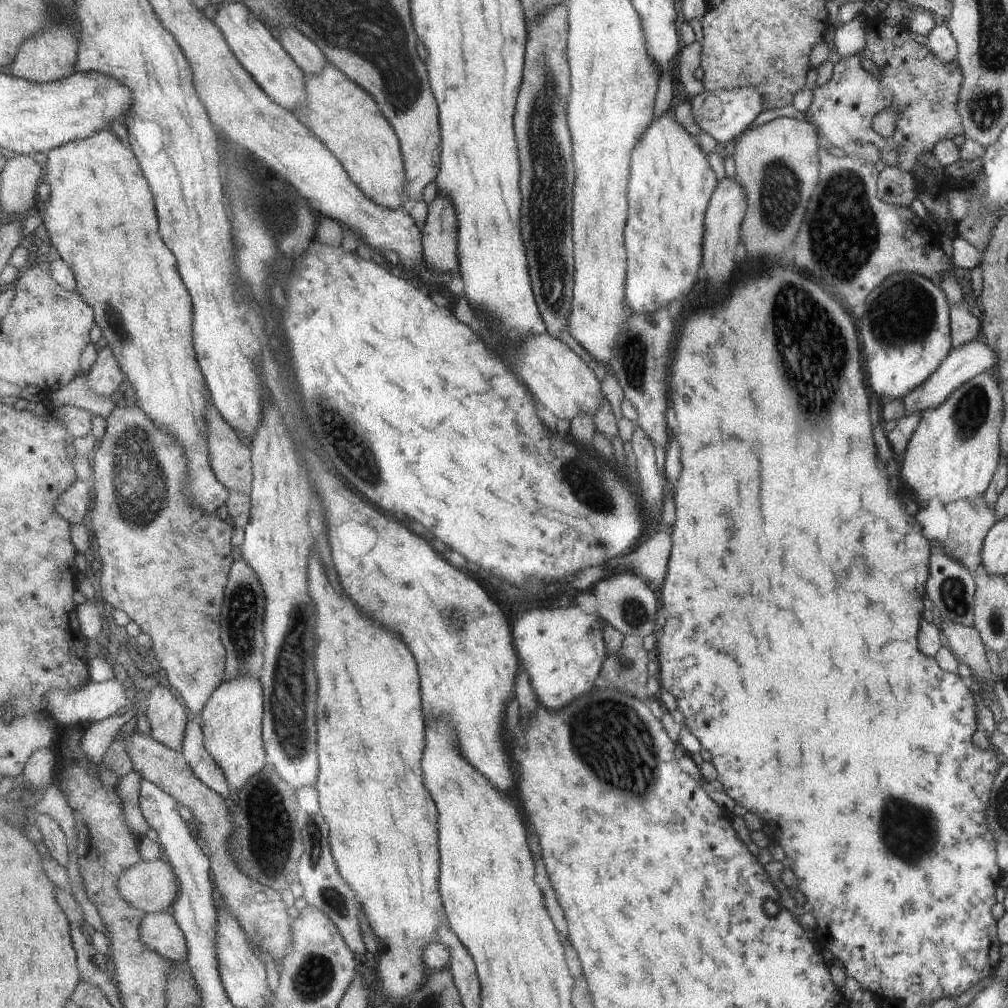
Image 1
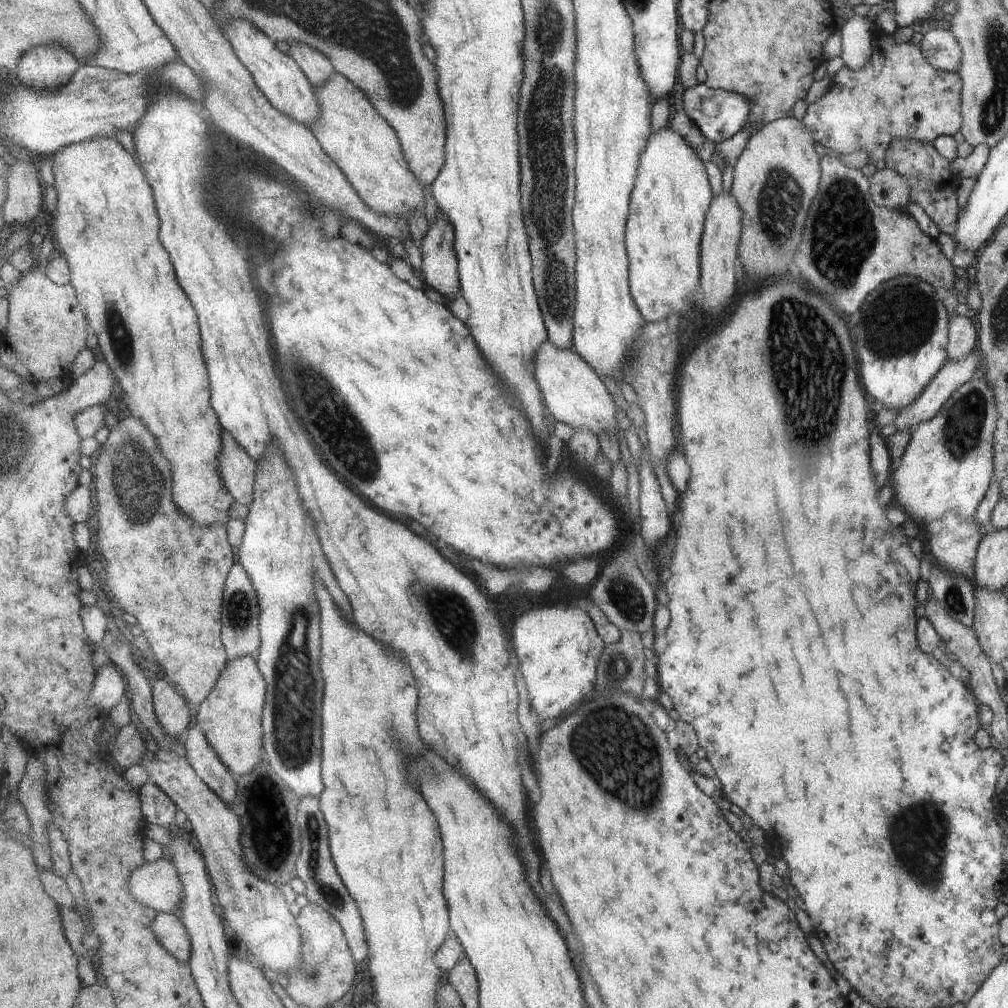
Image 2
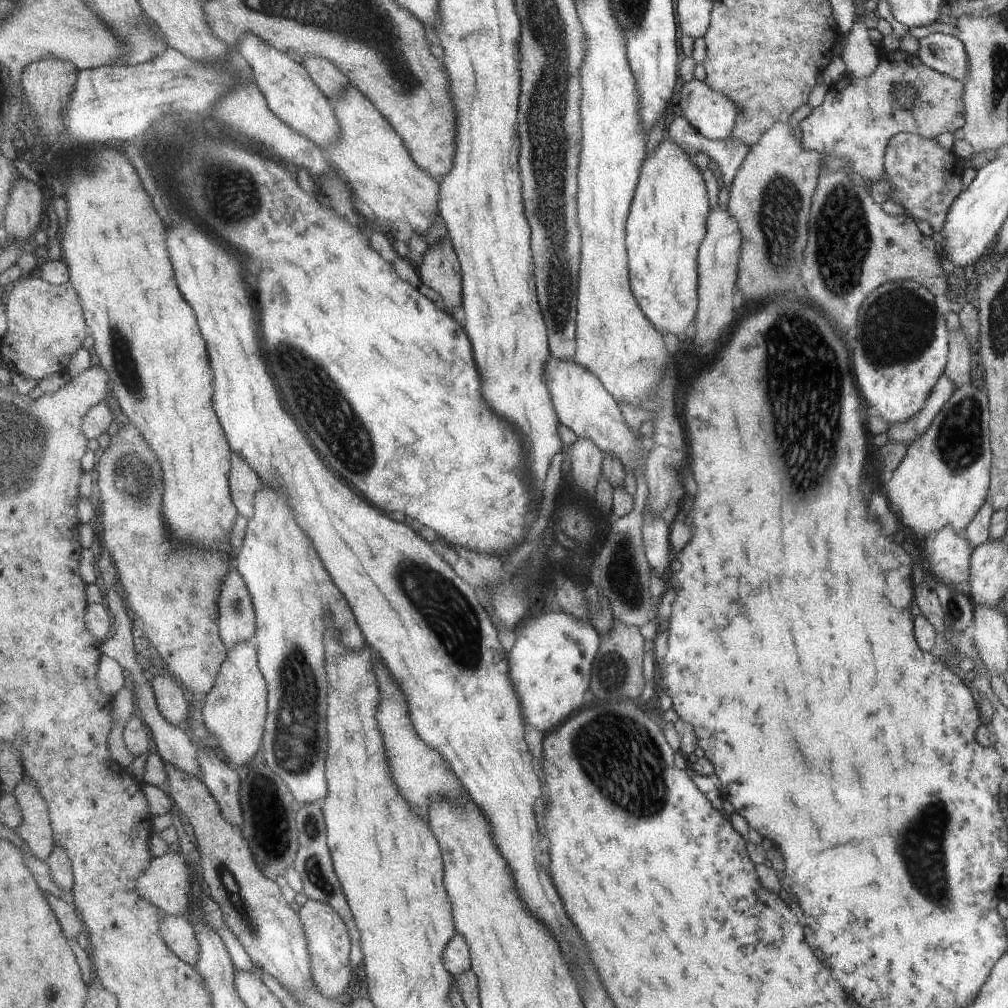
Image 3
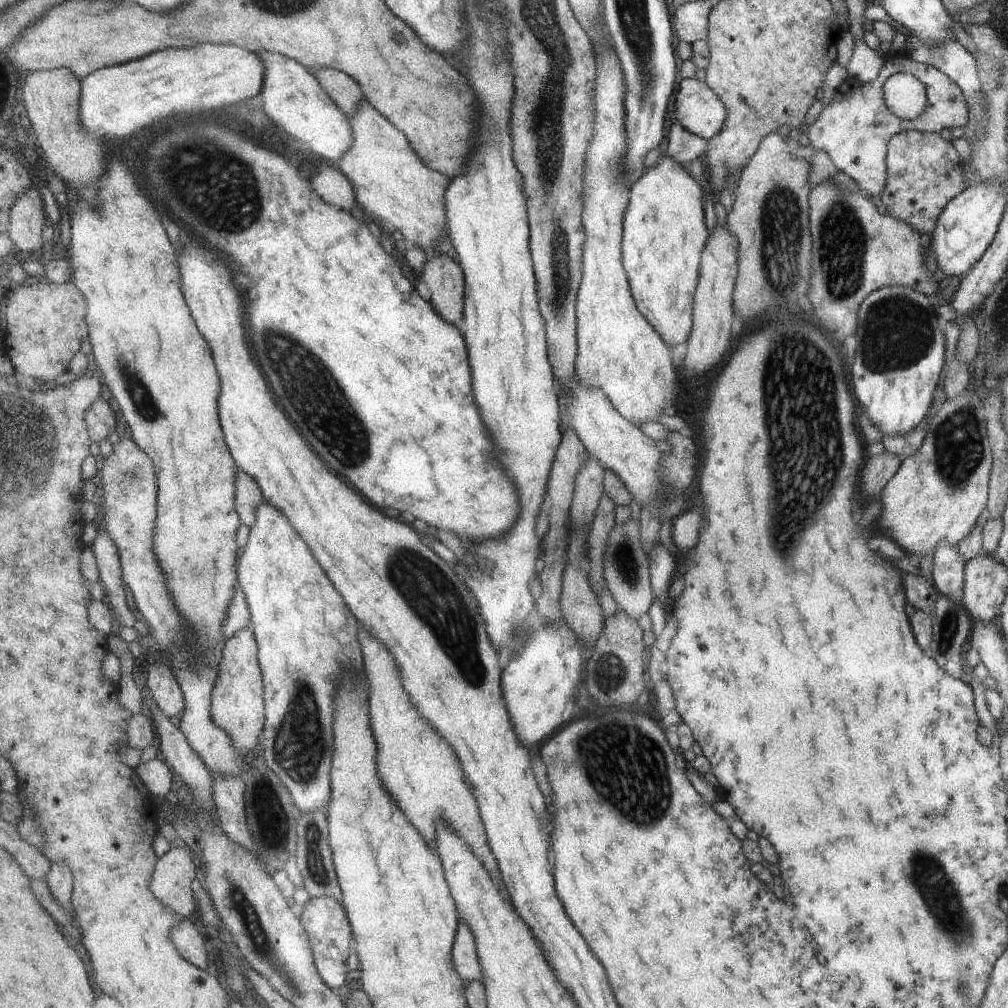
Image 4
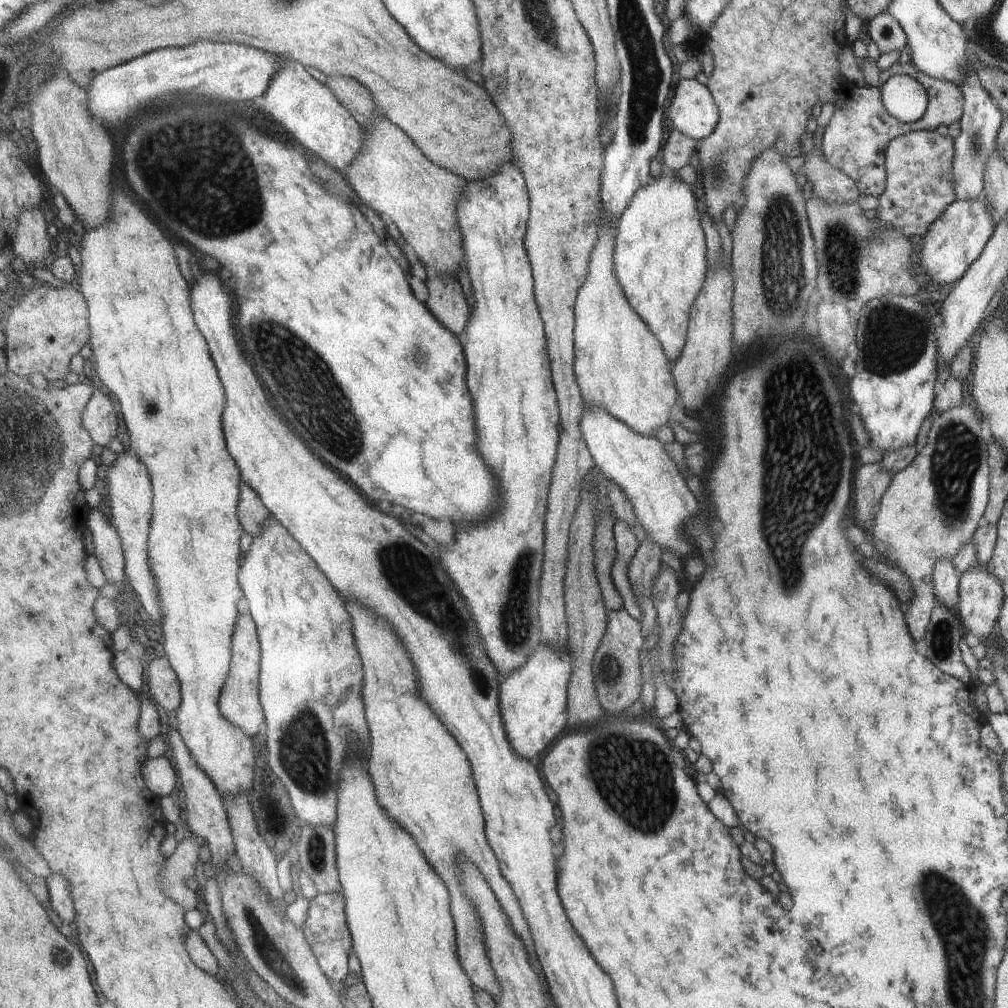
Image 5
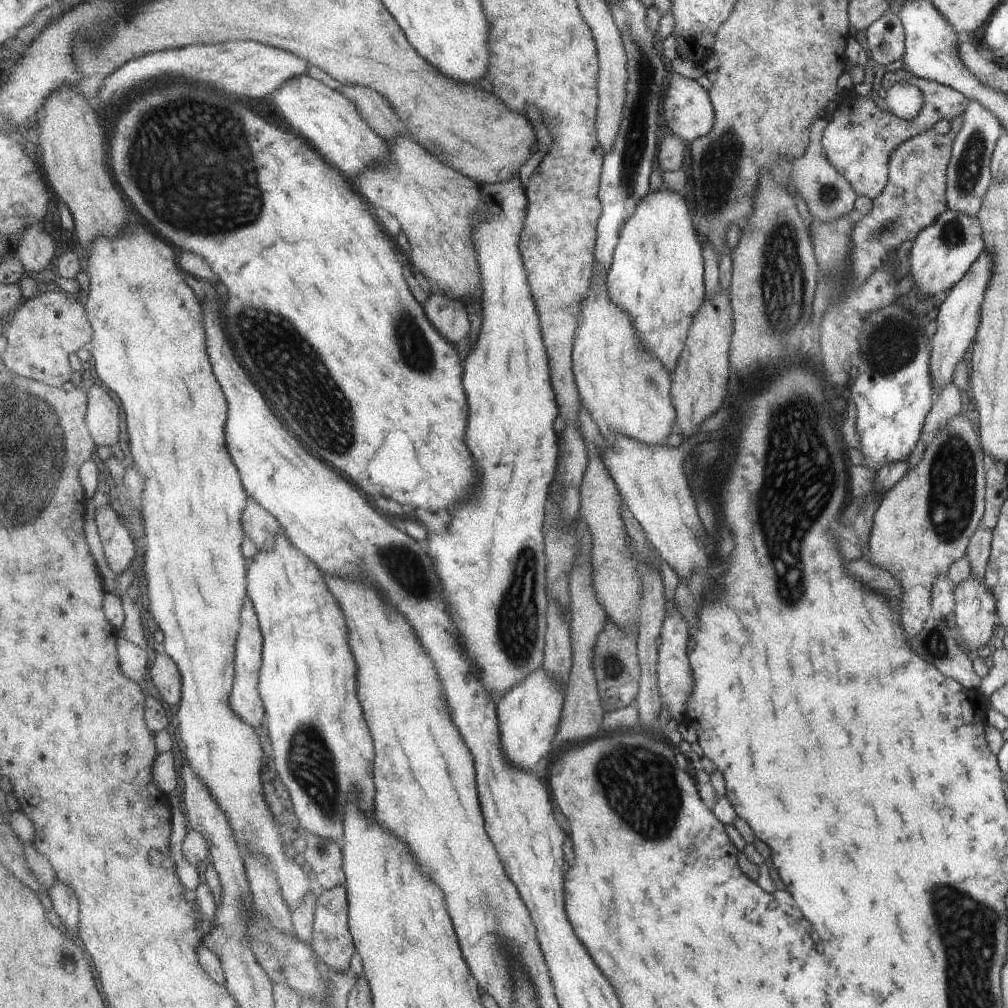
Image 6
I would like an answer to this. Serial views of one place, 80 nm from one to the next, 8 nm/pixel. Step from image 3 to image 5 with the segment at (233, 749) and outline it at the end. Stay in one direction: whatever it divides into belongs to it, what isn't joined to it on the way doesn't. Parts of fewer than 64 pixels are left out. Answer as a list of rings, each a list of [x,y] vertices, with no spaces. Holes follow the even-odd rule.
[[[243,613],[236,624],[232,642],[232,672],[220,696],[221,713],[235,726],[241,727],[251,738],[267,730],[264,706],[260,699],[260,672],[262,646],[255,619]]]

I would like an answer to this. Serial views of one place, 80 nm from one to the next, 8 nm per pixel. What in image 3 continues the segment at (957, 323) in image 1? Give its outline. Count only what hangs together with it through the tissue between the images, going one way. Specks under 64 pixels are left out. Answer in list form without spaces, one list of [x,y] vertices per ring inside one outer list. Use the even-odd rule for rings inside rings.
[[[960,326],[956,332],[948,334],[944,375],[954,384],[955,388],[970,382],[969,371],[975,362],[975,358],[969,349]]]

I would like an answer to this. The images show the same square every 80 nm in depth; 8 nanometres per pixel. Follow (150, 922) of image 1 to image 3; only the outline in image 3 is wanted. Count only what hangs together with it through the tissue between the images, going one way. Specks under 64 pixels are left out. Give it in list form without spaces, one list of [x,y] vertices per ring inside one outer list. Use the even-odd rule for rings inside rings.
[[[167,915],[161,925],[164,941],[186,963],[196,966],[200,961],[200,944],[194,924],[187,917]]]

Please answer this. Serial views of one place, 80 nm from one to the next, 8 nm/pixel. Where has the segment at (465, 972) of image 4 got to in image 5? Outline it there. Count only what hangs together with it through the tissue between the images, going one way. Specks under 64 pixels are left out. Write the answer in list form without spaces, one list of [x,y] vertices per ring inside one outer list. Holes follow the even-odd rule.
[[[347,599],[345,602],[352,618],[356,647],[364,663],[362,696],[372,734],[369,772],[377,786],[378,801],[390,819],[399,822],[409,834],[413,834],[429,864],[448,886],[458,934],[459,956],[468,977],[476,988],[501,997],[502,986],[489,958],[484,924],[459,878],[461,856],[469,858],[477,868],[481,868],[481,874],[492,886],[499,902],[505,904],[510,923],[518,937],[527,942],[525,946],[530,962],[541,977],[544,976],[544,968],[539,964],[523,908],[513,888],[503,878],[496,852],[489,844],[472,764],[456,736],[425,702],[418,668],[392,624],[359,601]]]

